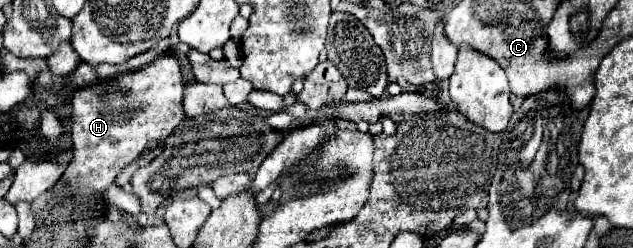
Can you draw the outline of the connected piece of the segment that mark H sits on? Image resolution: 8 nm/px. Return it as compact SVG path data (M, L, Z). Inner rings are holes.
M160 55L144 69L78 87L72 97L74 157L64 173L64 181L32 201L32 213L40 215L46 203L58 195L82 195L88 201L92 195L104 193L124 165L152 143L162 143L186 119L182 97L184 81L174 55Z

